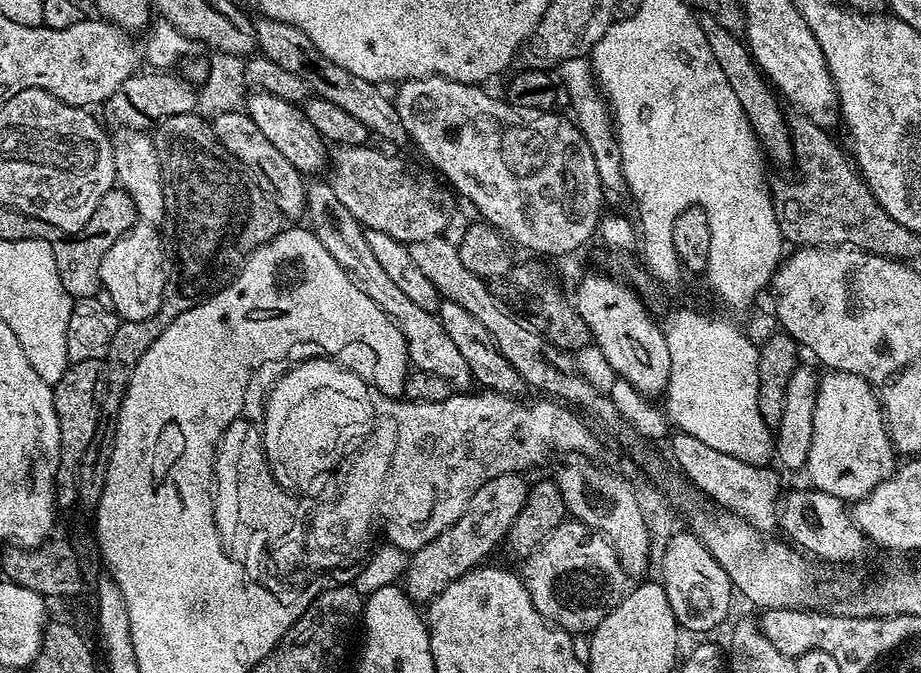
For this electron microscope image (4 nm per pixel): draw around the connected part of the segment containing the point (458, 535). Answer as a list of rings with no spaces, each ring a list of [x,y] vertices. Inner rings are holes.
[[[507,472],[498,478],[490,478],[476,492],[476,497],[468,503],[468,509],[438,538],[434,538],[428,545],[411,553],[406,564],[406,591],[413,601],[427,602],[433,600],[446,586],[458,578],[462,578],[473,568],[483,565],[484,560],[496,544],[505,543],[510,526],[522,509],[526,506],[526,498],[530,487],[529,481],[524,481],[523,475]]]

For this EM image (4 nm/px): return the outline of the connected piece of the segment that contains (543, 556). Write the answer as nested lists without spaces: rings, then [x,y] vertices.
[[[575,518],[559,524],[523,564],[522,579],[534,606],[569,634],[591,633],[630,591],[630,577],[622,570],[610,541]]]

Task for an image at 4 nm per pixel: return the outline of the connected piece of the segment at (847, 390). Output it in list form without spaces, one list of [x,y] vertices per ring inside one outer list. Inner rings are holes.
[[[825,371],[819,377],[814,408],[813,441],[806,473],[811,487],[845,502],[868,496],[897,471],[898,453],[888,436],[888,425],[876,389],[858,374]]]

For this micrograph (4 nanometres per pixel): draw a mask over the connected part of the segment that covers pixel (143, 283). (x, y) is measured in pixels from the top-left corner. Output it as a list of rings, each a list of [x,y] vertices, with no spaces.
[[[138,222],[110,250],[100,267],[100,282],[107,299],[121,321],[145,320],[160,308],[168,276],[164,273],[164,244],[160,241],[161,229],[154,224]]]

